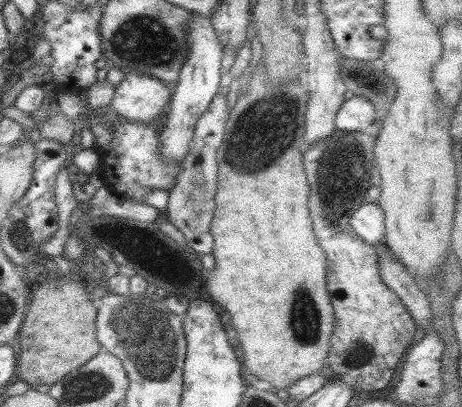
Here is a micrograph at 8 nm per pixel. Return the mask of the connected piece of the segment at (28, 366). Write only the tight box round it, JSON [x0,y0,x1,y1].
[17,275,104,388]

